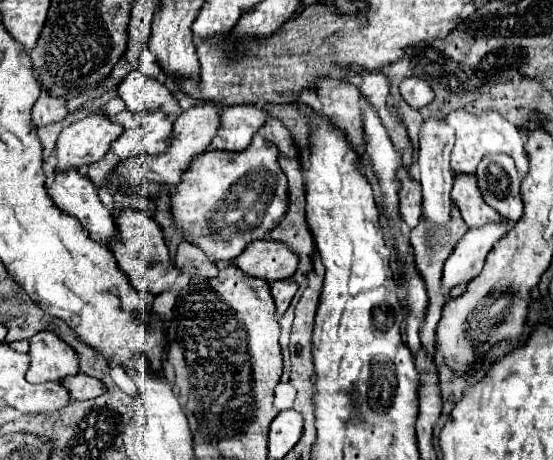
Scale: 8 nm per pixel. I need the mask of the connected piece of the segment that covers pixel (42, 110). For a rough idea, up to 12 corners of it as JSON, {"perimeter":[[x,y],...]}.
{"perimeter":[[46,95],[34,103],[36,127],[60,121],[66,115],[64,99]]}

